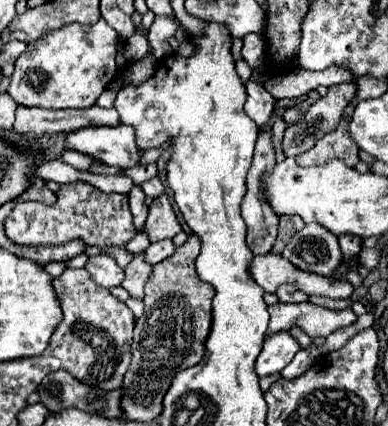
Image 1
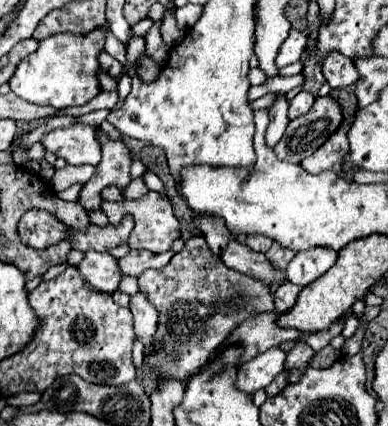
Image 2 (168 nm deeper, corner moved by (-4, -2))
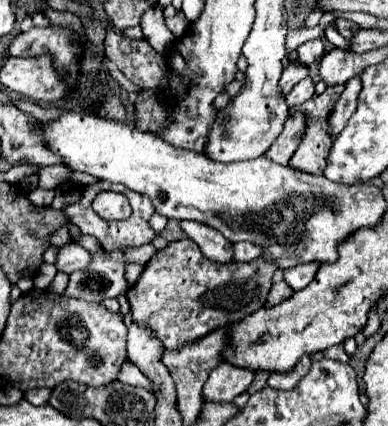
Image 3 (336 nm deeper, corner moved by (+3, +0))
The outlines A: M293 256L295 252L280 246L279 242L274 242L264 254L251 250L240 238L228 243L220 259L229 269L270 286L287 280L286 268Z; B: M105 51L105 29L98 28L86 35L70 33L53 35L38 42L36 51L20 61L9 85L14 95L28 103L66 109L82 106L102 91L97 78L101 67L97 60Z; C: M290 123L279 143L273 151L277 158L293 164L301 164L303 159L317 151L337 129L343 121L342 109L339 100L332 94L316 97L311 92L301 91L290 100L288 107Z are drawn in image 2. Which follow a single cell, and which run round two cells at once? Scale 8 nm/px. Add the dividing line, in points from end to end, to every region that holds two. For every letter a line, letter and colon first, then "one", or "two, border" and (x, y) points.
A: two, border (265, 254), (266, 258), (277, 269), (285, 270)
B: one
C: two, border (316, 97), (309, 110), (290, 120)

